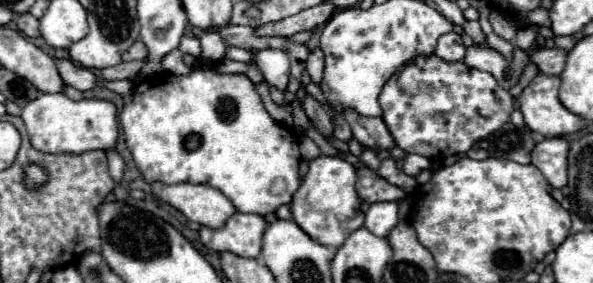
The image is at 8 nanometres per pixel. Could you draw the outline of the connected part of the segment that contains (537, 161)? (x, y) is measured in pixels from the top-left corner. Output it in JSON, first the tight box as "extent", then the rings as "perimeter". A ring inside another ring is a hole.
{"extent":[532,139,568,187],"perimeter":[[[544,139],[536,143],[532,151],[532,165],[536,165],[552,187],[566,185],[568,167],[568,141],[566,139]]]}

